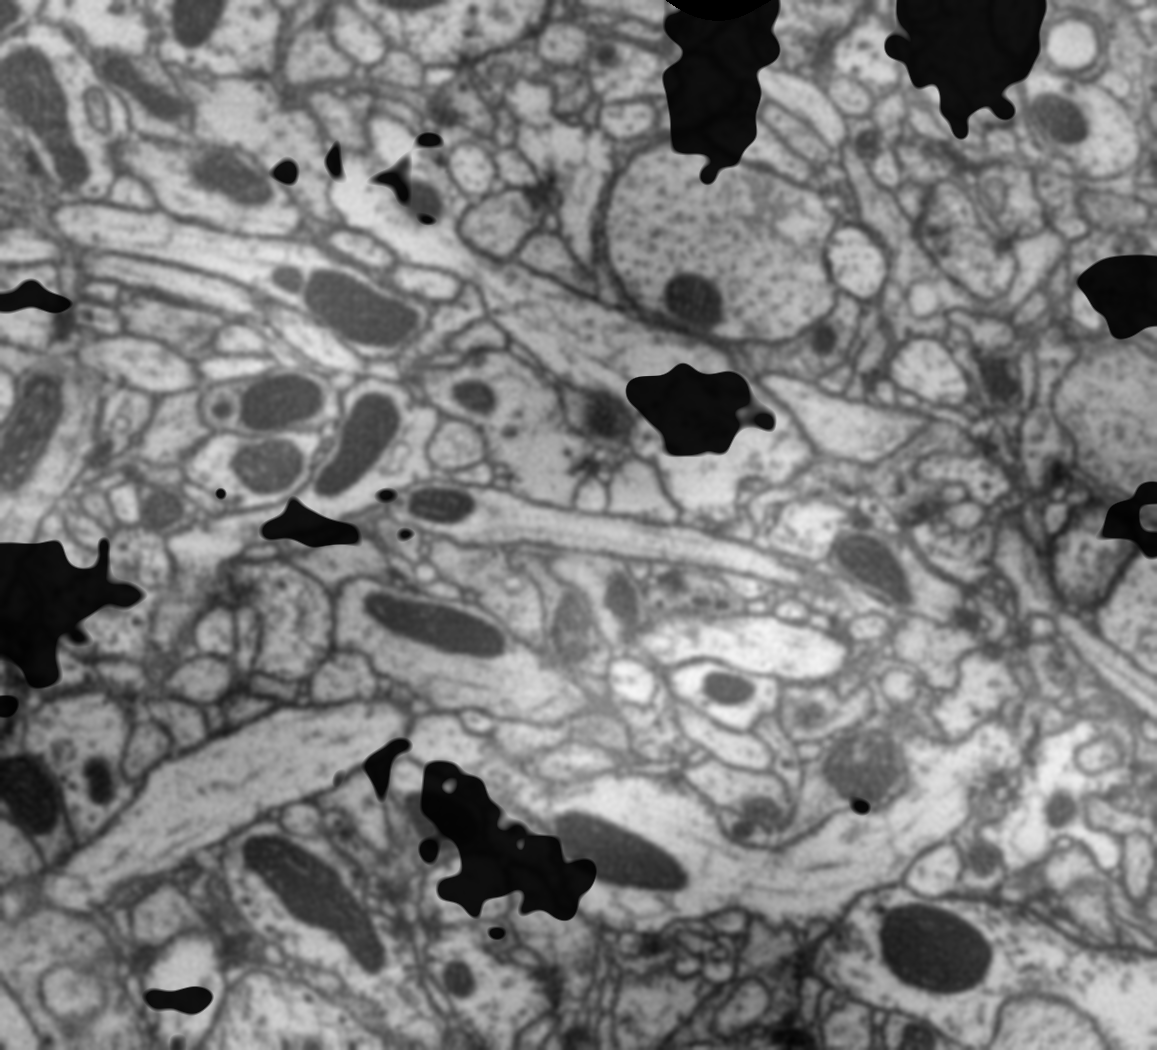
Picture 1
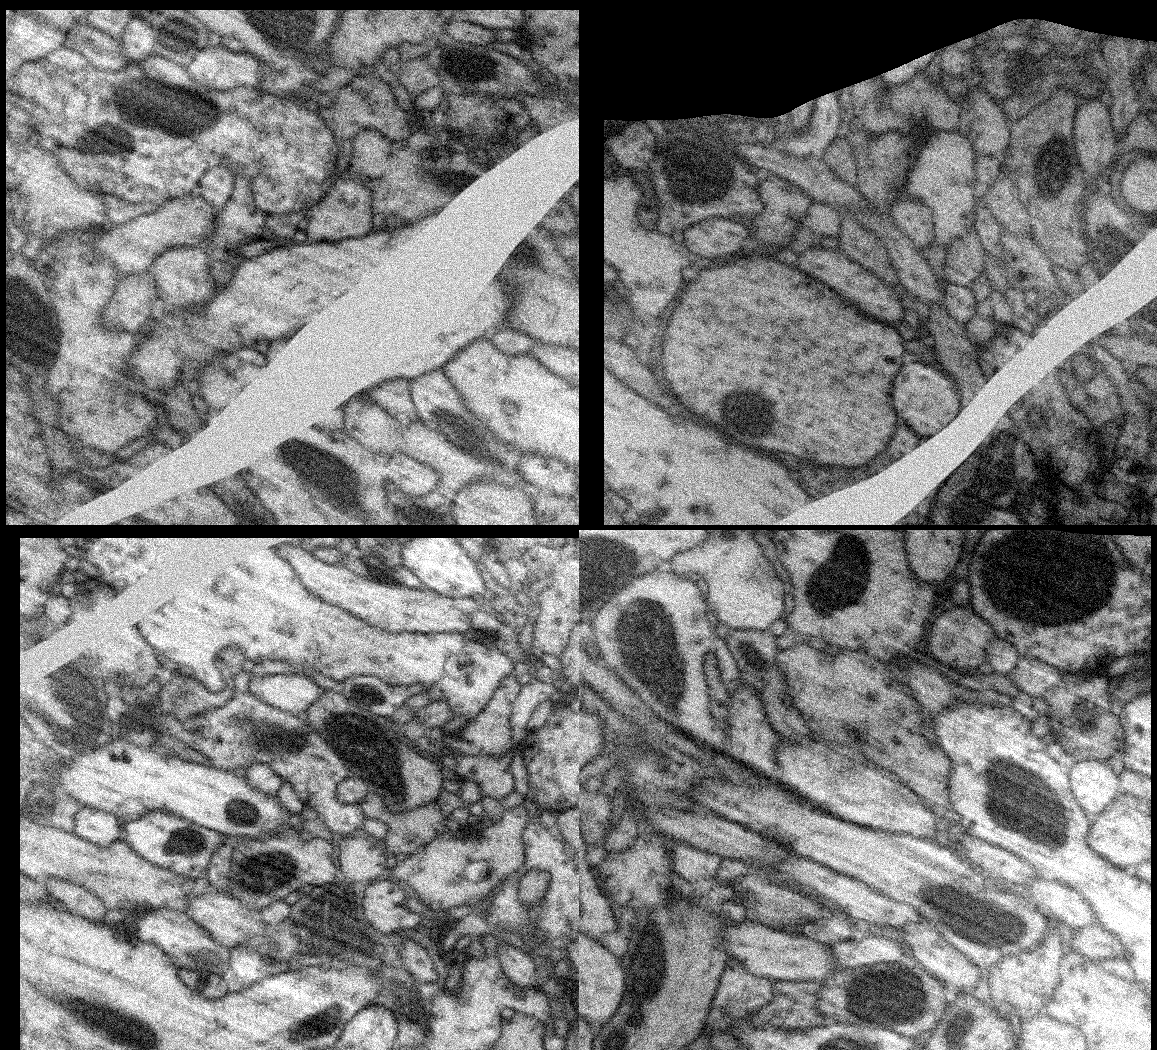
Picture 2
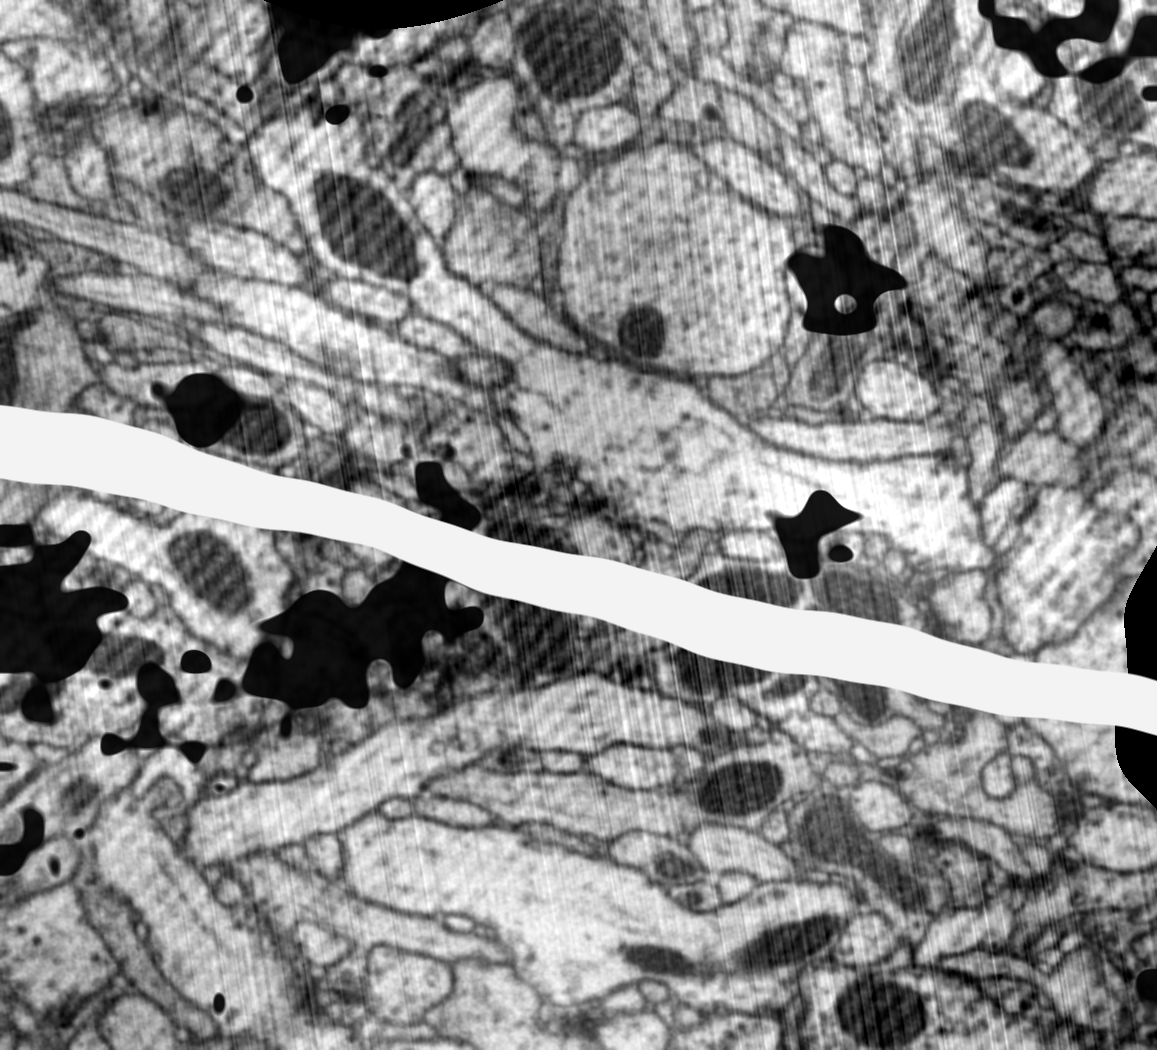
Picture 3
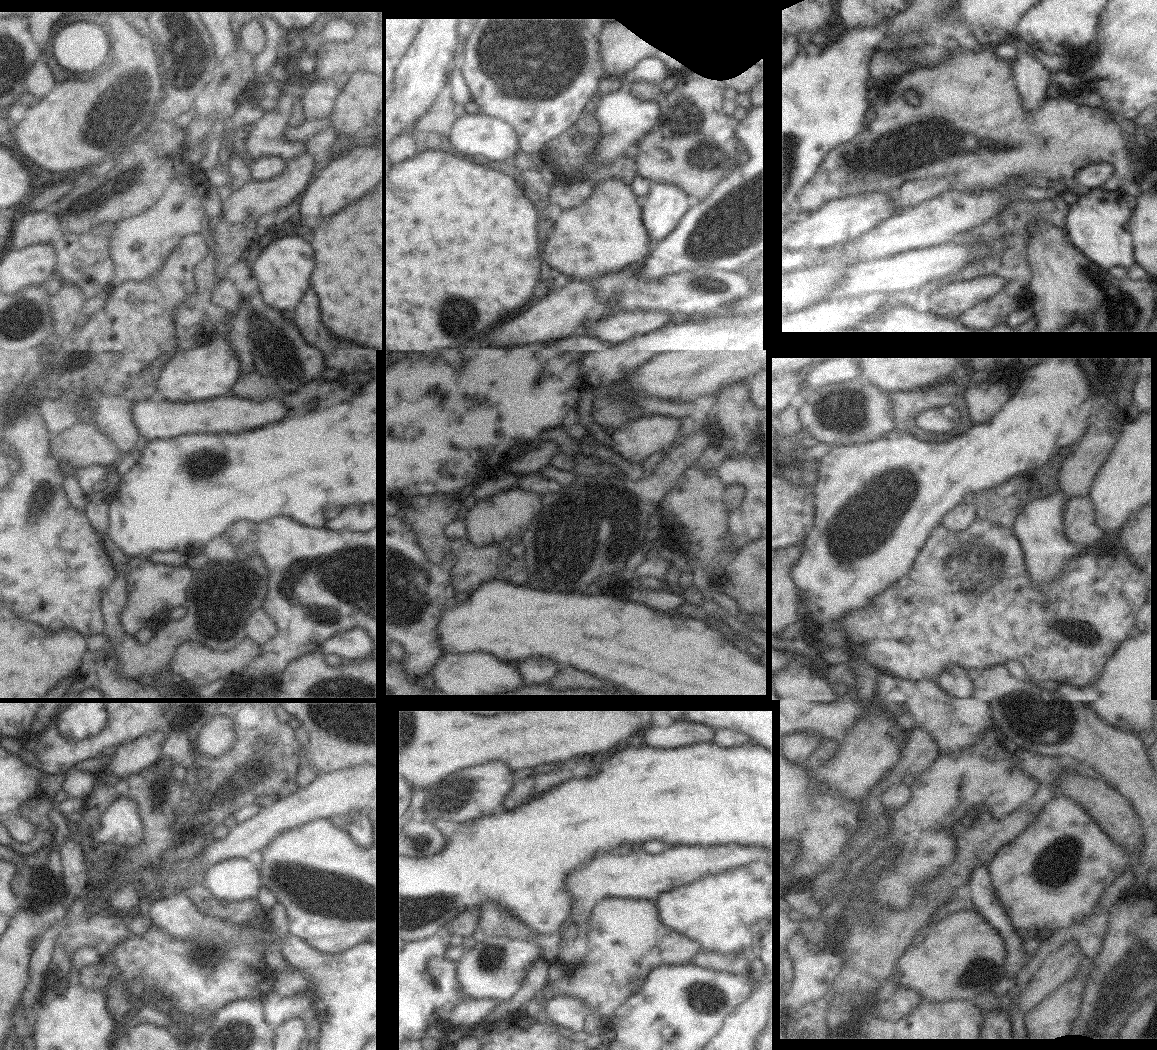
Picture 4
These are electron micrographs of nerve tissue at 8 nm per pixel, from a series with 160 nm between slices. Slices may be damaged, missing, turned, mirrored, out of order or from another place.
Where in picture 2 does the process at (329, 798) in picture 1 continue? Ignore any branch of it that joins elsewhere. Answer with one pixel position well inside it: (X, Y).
(396, 397)

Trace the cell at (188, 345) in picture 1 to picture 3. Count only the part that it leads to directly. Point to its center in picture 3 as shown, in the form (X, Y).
(118, 332)

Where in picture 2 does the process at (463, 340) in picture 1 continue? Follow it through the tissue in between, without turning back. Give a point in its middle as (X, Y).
(1095, 942)

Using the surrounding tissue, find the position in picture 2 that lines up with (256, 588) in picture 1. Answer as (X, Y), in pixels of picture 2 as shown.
(264, 127)

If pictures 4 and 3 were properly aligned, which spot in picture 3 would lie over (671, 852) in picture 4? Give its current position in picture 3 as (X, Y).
(440, 923)

